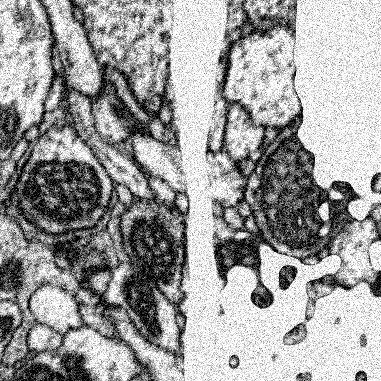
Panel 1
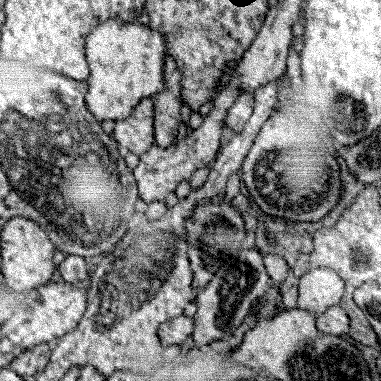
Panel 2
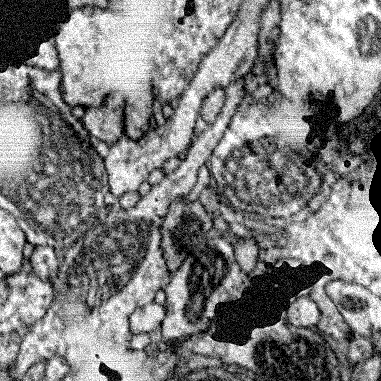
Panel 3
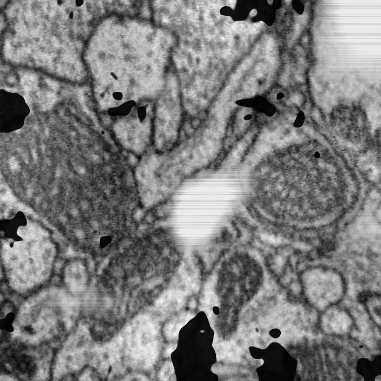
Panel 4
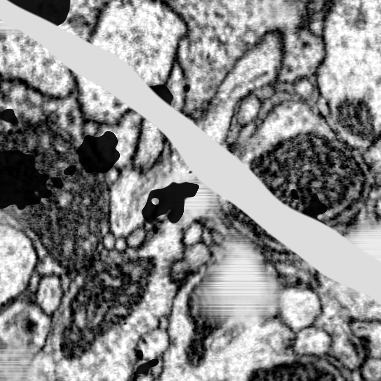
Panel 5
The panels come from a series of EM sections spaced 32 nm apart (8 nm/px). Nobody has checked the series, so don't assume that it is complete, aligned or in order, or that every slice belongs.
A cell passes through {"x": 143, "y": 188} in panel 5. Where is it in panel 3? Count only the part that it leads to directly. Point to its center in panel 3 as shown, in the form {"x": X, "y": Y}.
{"x": 130, "y": 163}

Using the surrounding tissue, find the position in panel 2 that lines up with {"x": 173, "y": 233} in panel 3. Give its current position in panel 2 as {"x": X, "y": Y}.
{"x": 203, "y": 243}

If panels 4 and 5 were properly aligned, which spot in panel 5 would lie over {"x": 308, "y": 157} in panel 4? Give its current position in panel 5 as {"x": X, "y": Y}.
{"x": 311, "y": 147}

